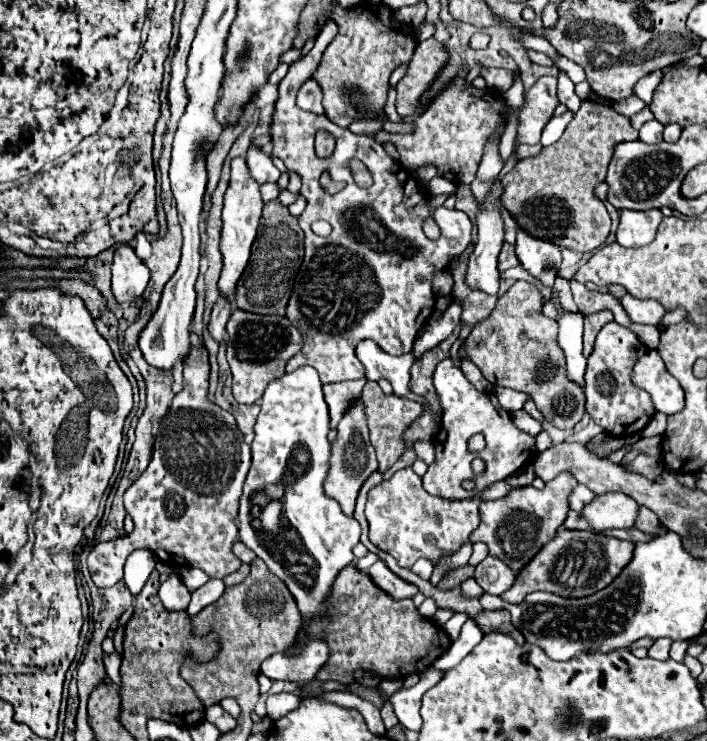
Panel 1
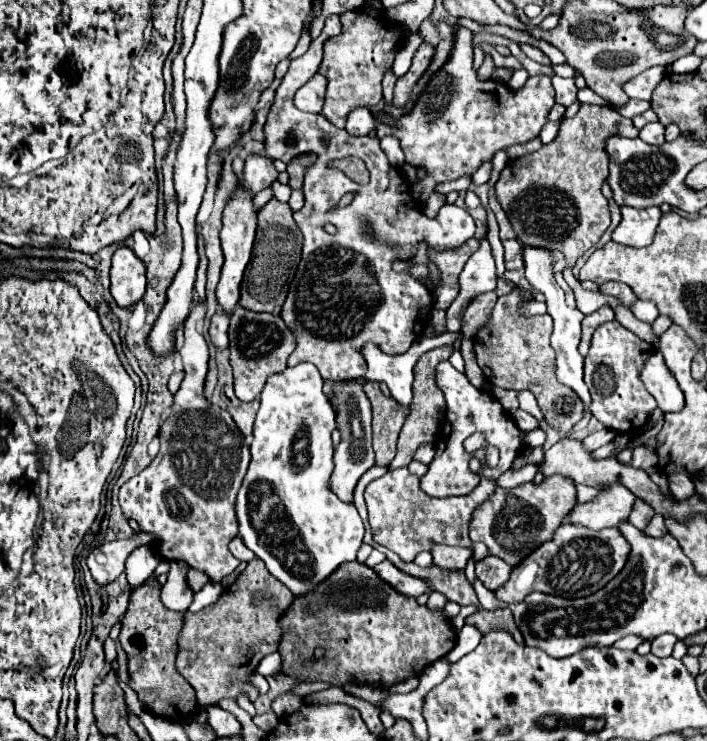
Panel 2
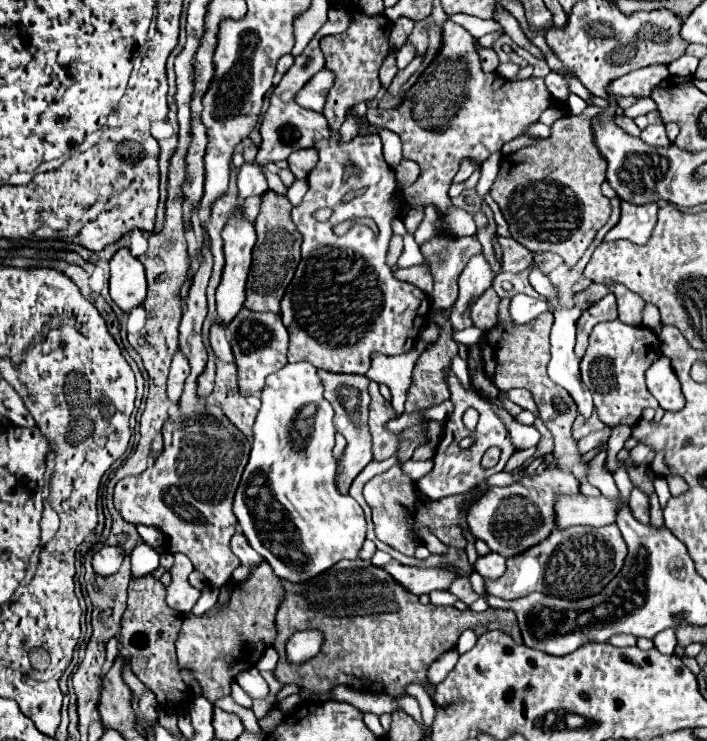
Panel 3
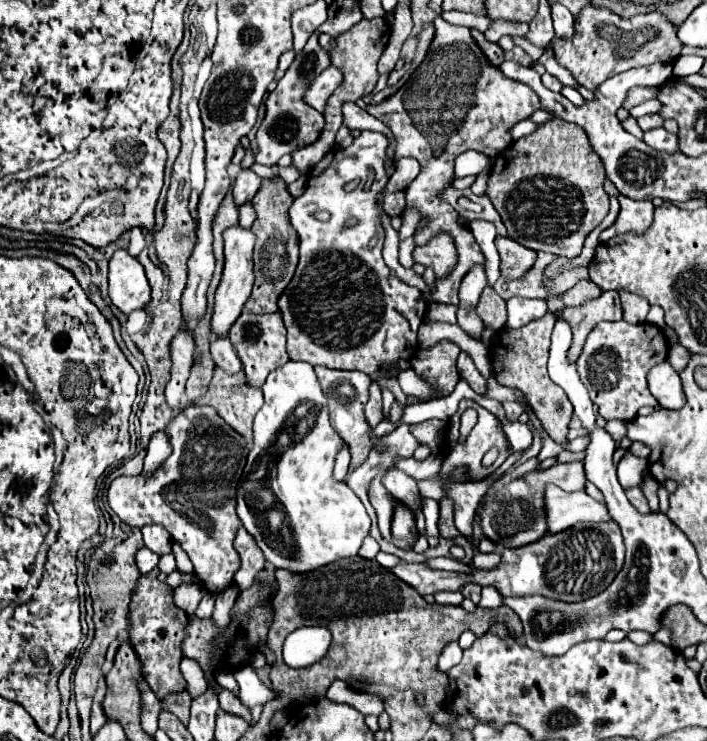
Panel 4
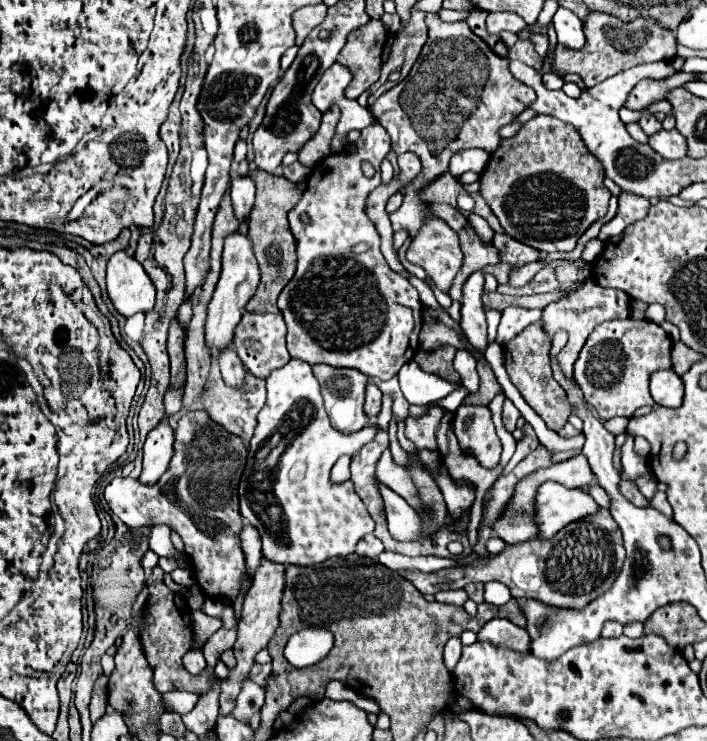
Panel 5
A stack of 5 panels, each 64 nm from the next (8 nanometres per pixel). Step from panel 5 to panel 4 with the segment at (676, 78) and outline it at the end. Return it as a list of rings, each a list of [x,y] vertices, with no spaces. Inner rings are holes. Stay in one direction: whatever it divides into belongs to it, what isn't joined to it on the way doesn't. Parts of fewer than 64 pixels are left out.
[[[635,87],[631,89],[624,100],[624,108],[630,110],[648,98],[656,98],[658,90],[659,87]]]

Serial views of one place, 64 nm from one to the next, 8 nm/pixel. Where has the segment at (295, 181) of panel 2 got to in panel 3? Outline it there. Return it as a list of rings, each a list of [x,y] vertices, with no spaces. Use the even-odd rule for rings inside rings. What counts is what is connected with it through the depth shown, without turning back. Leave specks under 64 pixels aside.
[[[314,148],[292,152],[292,154],[290,154],[290,158],[288,158],[290,170],[292,170],[292,174],[296,176],[296,180],[306,178],[306,176],[308,176],[308,172],[316,166],[316,162],[318,162],[318,152],[316,152]]]

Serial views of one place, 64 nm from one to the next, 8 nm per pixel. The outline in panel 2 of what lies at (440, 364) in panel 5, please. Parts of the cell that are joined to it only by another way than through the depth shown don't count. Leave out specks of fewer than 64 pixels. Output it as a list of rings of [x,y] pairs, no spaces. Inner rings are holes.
[[[442,346],[442,348],[434,348],[430,352],[426,352],[418,364],[414,366],[414,384],[412,384],[412,390],[414,390],[414,400],[410,404],[410,410],[412,414],[408,416],[402,432],[400,432],[400,440],[398,440],[398,454],[396,458],[392,460],[390,468],[402,468],[402,466],[408,466],[414,458],[414,452],[416,448],[422,444],[422,442],[434,442],[436,440],[436,434],[440,430],[440,424],[442,424],[442,416],[444,416],[444,410],[446,410],[446,402],[444,402],[444,396],[440,392],[440,388],[436,386],[436,366],[442,362],[442,360],[448,360],[448,356],[452,354],[452,346]]]

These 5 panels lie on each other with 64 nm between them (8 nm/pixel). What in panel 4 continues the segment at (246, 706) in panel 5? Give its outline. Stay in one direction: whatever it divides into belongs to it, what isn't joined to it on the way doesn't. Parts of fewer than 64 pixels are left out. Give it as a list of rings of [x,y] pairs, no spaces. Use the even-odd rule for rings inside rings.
[[[252,666],[240,668],[238,672],[234,672],[234,678],[240,686],[240,700],[248,708],[252,708],[256,704],[266,704],[268,700],[276,698],[276,694],[258,678],[258,674]]]

